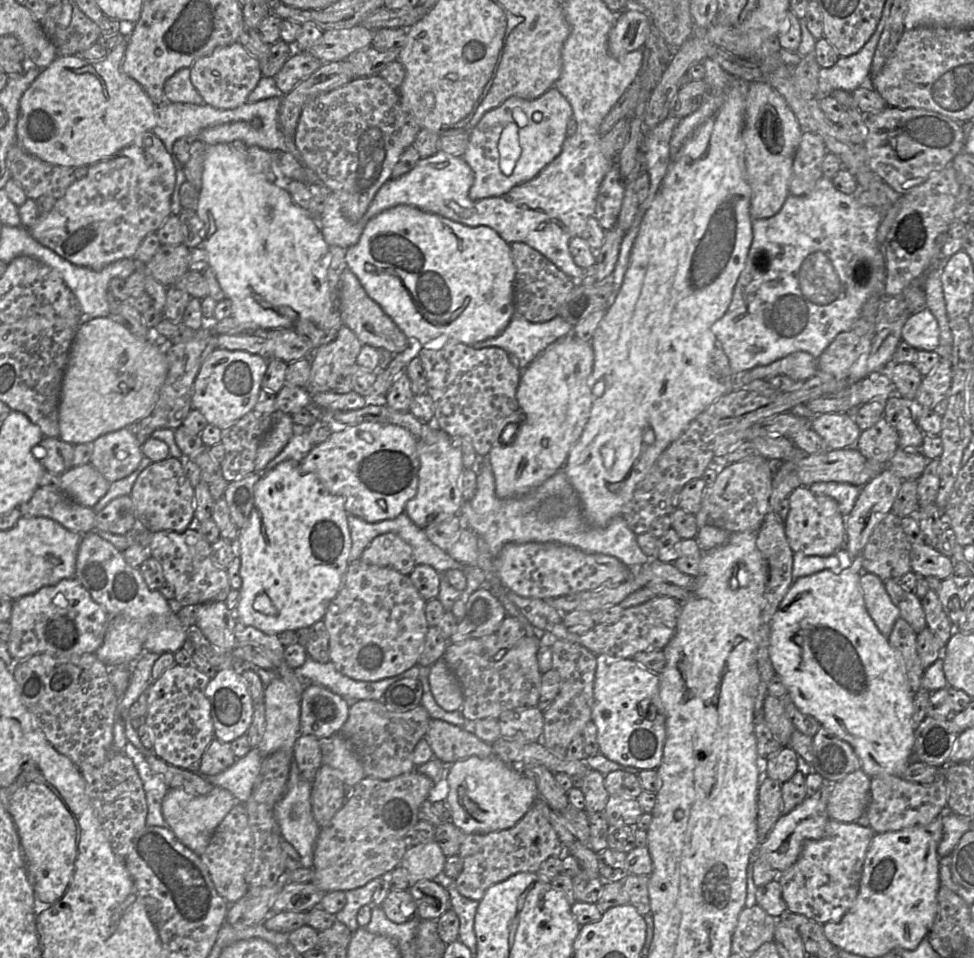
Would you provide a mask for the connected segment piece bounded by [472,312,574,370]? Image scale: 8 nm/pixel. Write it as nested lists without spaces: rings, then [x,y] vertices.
[[[515,312],[500,335],[477,342],[472,347],[504,349],[517,357],[518,368],[523,370],[549,345],[570,336],[573,327],[559,315],[546,322],[529,322]]]

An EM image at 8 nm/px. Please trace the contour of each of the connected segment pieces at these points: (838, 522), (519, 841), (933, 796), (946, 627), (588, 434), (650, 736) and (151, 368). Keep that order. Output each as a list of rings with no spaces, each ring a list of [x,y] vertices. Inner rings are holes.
[[[800,486],[789,495],[789,512],[784,520],[785,533],[788,543],[795,552],[802,552],[808,556],[830,556],[845,549],[846,544],[846,517],[839,510],[838,503],[828,496],[817,496],[808,487]]]
[[[539,798],[509,829],[485,834],[465,834],[458,853],[463,868],[455,879],[459,893],[468,899],[480,901],[493,884],[516,873],[536,872],[541,863],[550,856],[562,857],[565,849],[549,821],[550,809],[544,800]]]
[[[941,768],[937,779],[931,784],[918,784],[889,774],[879,774],[871,778],[870,801],[866,815],[870,827],[876,832],[894,832],[905,828],[928,825],[947,806],[945,768]]]
[[[929,589],[921,599],[927,627],[937,638],[940,648],[945,648],[954,633],[955,626],[944,612],[937,592]]]
[[[734,81],[728,88],[724,102],[718,111],[707,119],[682,145],[670,163],[659,190],[651,206],[646,211],[634,241],[623,283],[605,310],[605,314],[594,331],[590,341],[594,351],[594,364],[587,384],[593,394],[593,403],[587,423],[576,444],[572,447],[563,470],[573,487],[581,505],[586,522],[593,527],[604,527],[611,519],[621,516],[624,507],[631,501],[635,488],[646,477],[660,454],[675,441],[689,424],[718,398],[733,391],[743,389],[754,380],[768,381],[775,375],[787,376],[795,381],[806,381],[818,372],[817,360],[807,352],[795,352],[774,361],[769,365],[758,366],[749,371],[734,375],[731,381],[716,381],[709,374],[709,363],[717,344],[712,325],[726,313],[736,282],[743,271],[752,243],[752,223],[750,216],[751,188],[748,184],[745,167],[745,145],[742,138],[746,106],[747,84]]]
[[[599,654],[596,655],[593,698],[591,722],[597,728],[599,752],[607,759],[623,766],[639,770],[657,769],[662,760],[666,739],[666,716],[659,695],[659,676],[640,666],[633,658]]]
[[[110,316],[83,320],[71,345],[63,375],[58,418],[59,438],[73,445],[93,442],[99,436],[140,421],[154,408],[167,371],[166,352],[155,343],[139,339]]]

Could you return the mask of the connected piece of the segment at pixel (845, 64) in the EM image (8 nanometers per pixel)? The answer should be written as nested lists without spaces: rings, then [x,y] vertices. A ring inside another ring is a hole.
[[[892,4],[887,18],[880,18],[874,33],[860,51],[848,57],[839,57],[836,63],[829,68],[820,67],[816,99],[830,96],[834,90],[851,93],[860,86],[869,83],[874,53],[890,15],[891,7]]]

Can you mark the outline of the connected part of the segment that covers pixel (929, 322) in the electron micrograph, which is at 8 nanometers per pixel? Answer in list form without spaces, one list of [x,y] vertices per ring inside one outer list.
[[[927,307],[912,314],[902,327],[902,339],[916,350],[938,351],[939,335],[938,321]]]

